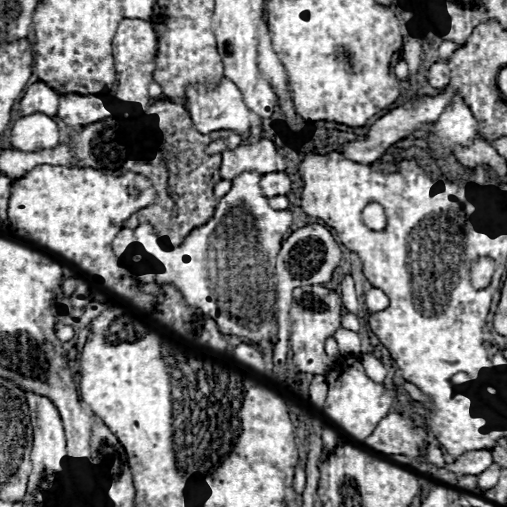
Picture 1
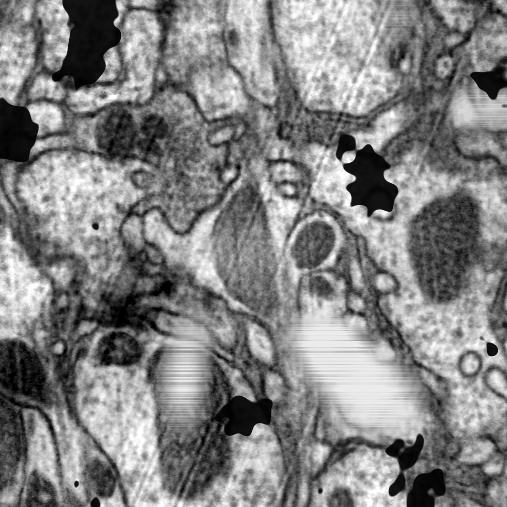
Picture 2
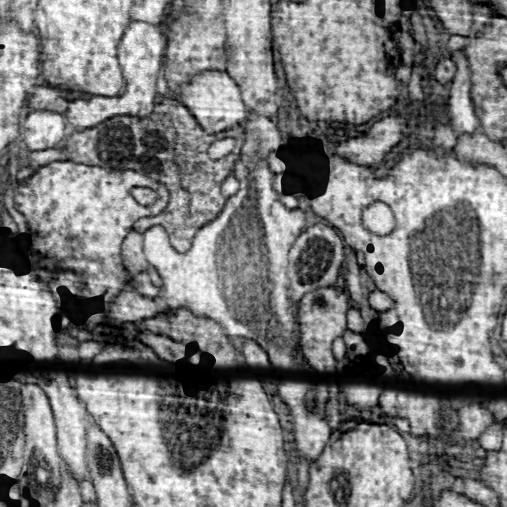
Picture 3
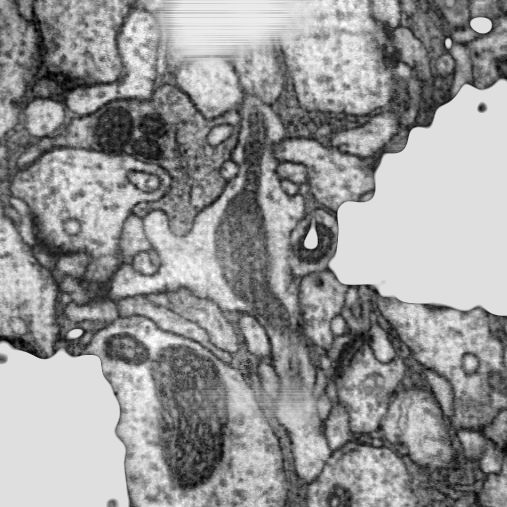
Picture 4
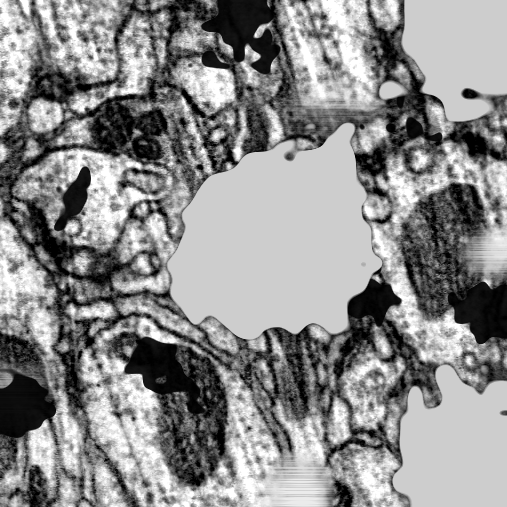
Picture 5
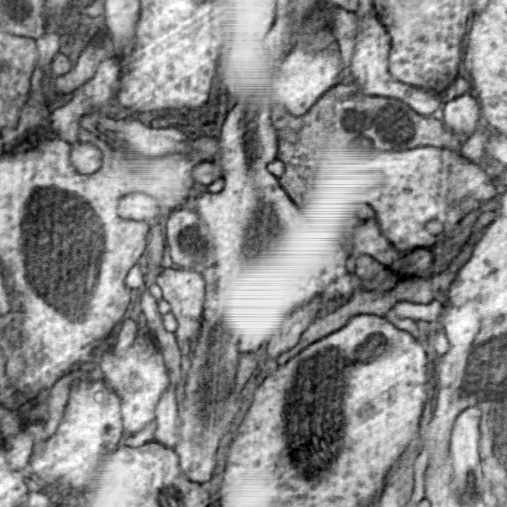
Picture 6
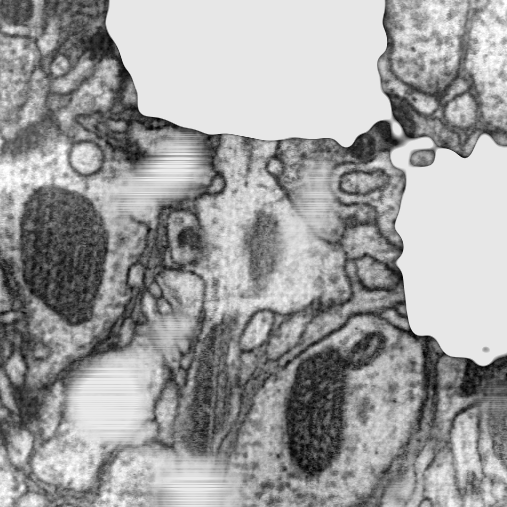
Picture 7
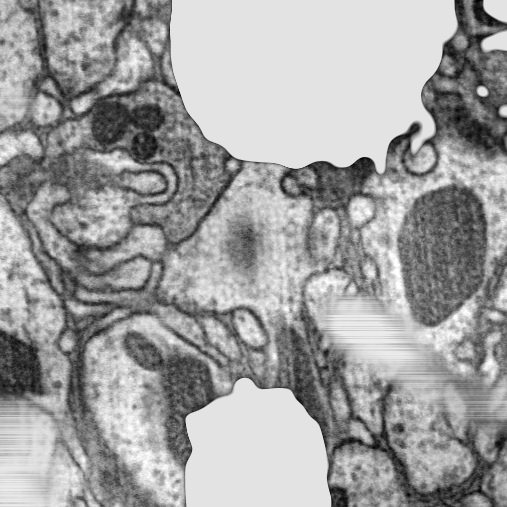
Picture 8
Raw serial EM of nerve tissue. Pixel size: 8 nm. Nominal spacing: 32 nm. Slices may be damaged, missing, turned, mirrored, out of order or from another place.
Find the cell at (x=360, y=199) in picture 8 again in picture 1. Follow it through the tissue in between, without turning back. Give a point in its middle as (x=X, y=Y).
(x=374, y=216)

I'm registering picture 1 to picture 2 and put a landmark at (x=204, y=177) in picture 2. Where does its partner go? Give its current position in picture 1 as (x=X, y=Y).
(x=198, y=189)

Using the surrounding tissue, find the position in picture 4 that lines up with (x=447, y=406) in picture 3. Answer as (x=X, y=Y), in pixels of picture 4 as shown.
(x=448, y=434)

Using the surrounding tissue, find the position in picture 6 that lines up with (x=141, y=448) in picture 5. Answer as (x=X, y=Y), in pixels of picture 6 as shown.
(x=365, y=448)

